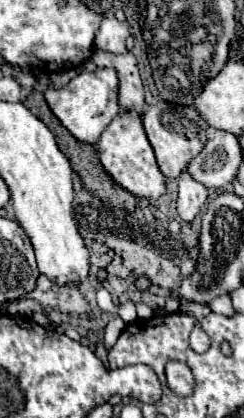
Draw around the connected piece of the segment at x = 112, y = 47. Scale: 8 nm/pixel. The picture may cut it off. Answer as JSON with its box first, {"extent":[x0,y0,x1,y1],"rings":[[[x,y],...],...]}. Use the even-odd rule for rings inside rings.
{"extent":[94,17,130,53],"rings":[[[106,17],[102,21],[100,33],[96,37],[94,47],[108,53],[126,53],[126,37],[130,35],[128,21],[118,21],[116,17]]]}

